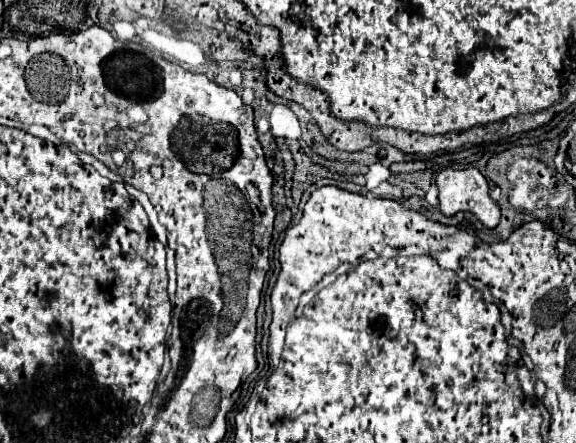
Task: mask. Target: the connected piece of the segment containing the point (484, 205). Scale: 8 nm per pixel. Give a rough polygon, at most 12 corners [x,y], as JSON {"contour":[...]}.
{"contour":[[477,167],[443,169],[437,179],[445,215],[473,211],[497,227],[501,209]]}

